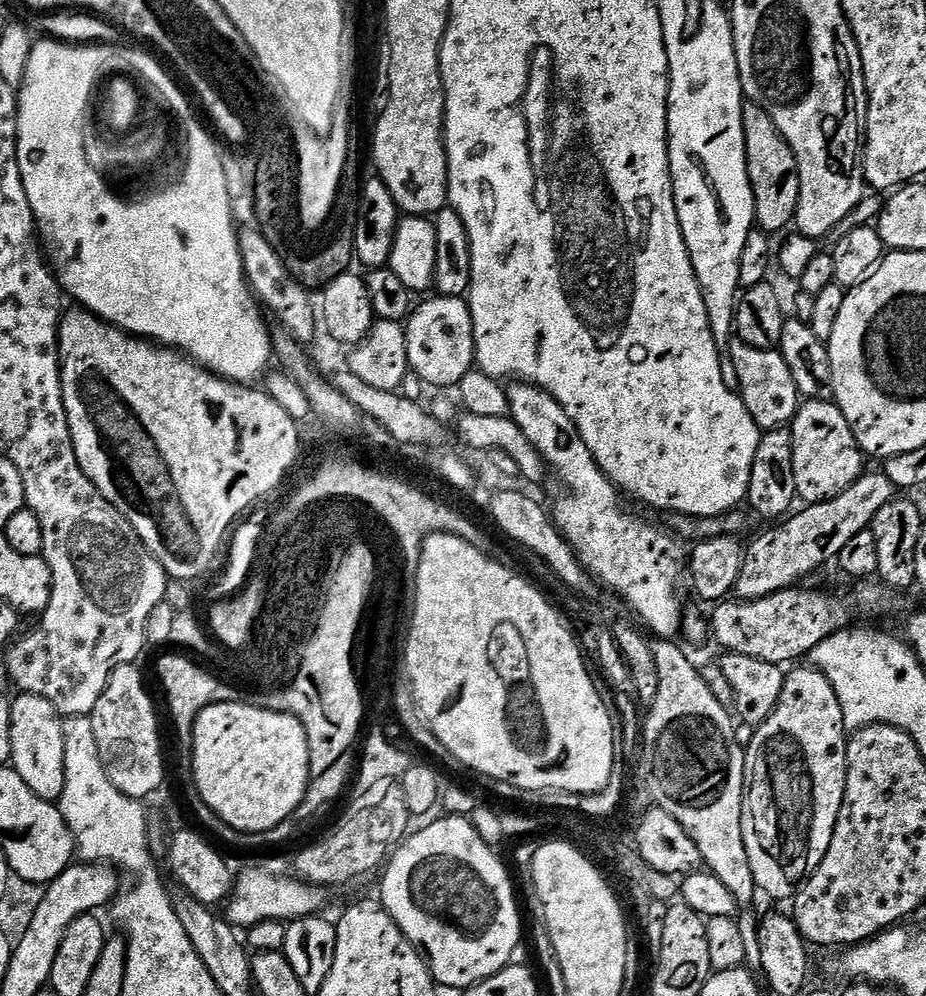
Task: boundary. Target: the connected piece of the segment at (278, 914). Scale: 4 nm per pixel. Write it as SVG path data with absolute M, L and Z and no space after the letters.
M252 868L235 877L231 896L226 901L226 919L229 924L240 930L247 930L261 924L278 920L291 922L301 920L303 916L315 916L324 904L325 889L310 884L295 875L279 876L276 872L259 872Z

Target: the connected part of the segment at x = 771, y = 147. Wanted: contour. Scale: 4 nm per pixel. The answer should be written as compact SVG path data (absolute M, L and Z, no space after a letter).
M748 102L742 110L742 130L744 131L744 149L750 186L754 194L754 210L759 231L775 234L791 225L796 219L798 194L800 193L800 175L794 150L782 138L774 118L762 106Z

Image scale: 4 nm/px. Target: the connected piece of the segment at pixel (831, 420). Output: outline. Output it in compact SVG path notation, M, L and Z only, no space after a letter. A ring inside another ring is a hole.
M805 399L792 419L794 442L794 486L805 505L832 500L842 494L866 471L866 457L856 446L850 422L832 400Z

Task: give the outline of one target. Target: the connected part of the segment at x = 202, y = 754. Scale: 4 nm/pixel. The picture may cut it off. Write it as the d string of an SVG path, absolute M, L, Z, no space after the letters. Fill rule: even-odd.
M216 703L202 709L198 714L196 723L193 726L193 746L192 746L192 776L195 786L200 792L203 800L203 807L208 807L213 812L216 820L226 822L243 832L265 832L274 826L291 821L295 817L298 806L304 801L304 795L308 792L308 785L313 779L310 766L310 746L307 745L306 730L303 729L302 722L290 713L275 712L252 704Z

